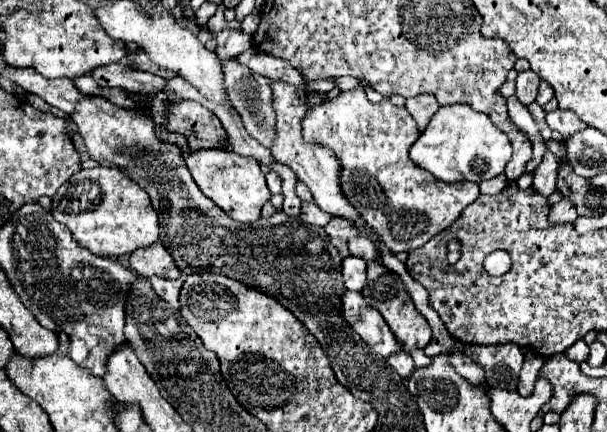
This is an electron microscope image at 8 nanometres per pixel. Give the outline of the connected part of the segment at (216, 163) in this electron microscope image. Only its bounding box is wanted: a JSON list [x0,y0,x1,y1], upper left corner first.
[186,150,270,222]

